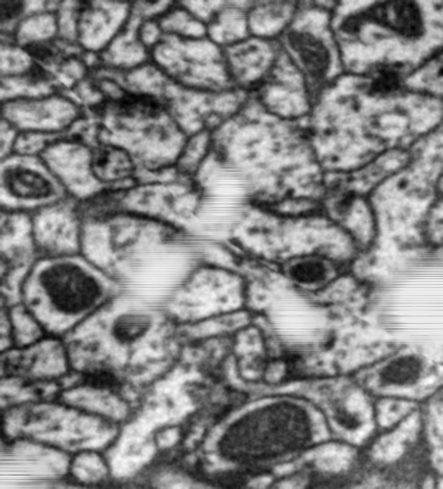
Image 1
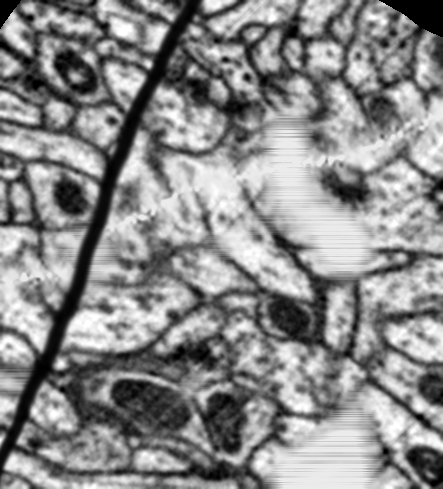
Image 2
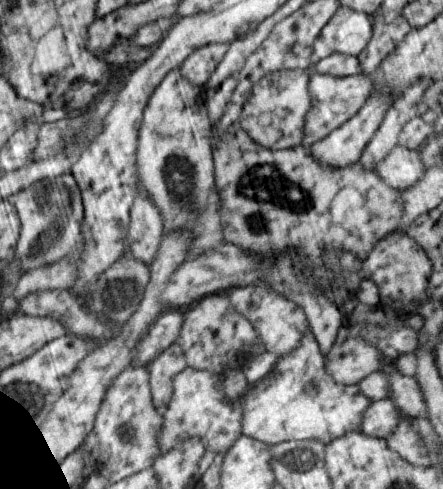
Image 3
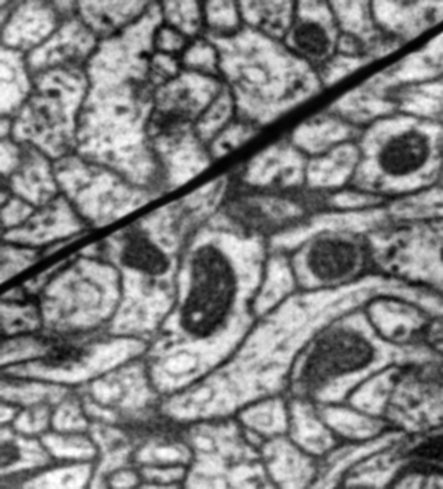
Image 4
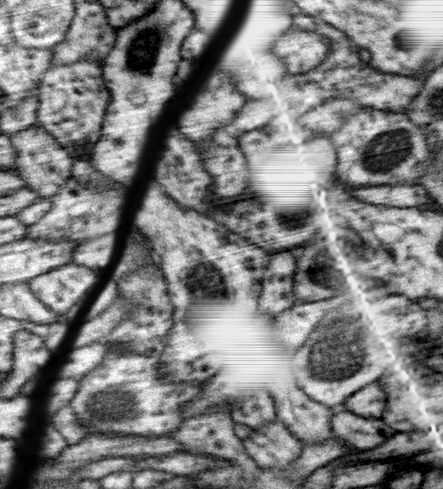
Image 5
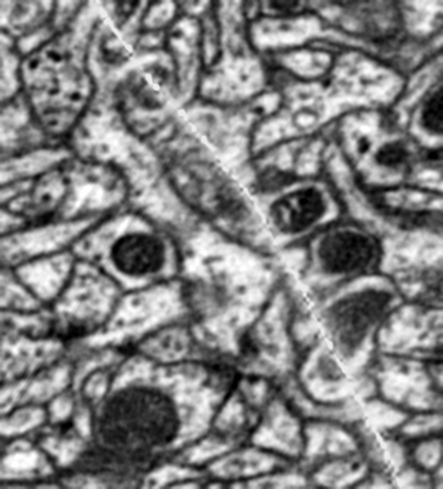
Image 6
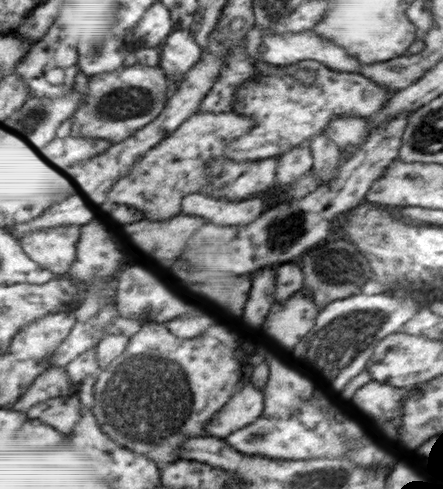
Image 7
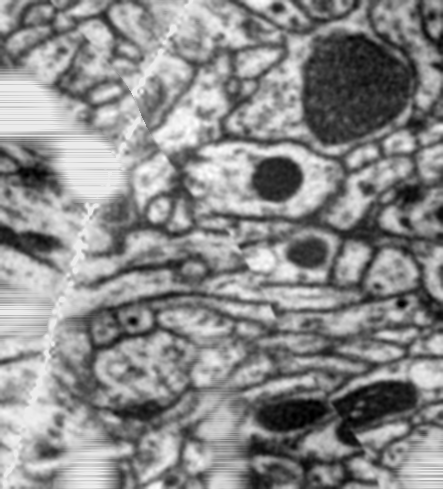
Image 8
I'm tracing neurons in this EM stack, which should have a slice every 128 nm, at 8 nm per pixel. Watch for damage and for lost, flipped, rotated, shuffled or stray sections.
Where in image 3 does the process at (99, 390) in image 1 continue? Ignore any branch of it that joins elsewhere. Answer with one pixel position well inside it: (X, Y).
(198, 66)

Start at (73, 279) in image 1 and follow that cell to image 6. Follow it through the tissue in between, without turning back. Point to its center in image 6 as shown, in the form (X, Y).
(47, 277)

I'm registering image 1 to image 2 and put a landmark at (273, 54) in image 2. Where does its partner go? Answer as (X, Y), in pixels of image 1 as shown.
(176, 40)

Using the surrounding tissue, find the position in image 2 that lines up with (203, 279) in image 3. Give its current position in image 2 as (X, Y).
(258, 244)

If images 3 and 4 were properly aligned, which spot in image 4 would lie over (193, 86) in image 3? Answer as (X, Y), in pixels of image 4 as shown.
(134, 374)

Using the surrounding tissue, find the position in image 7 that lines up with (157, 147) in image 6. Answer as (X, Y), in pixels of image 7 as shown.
(140, 156)

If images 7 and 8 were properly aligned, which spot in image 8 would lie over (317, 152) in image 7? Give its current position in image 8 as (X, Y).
(103, 312)

